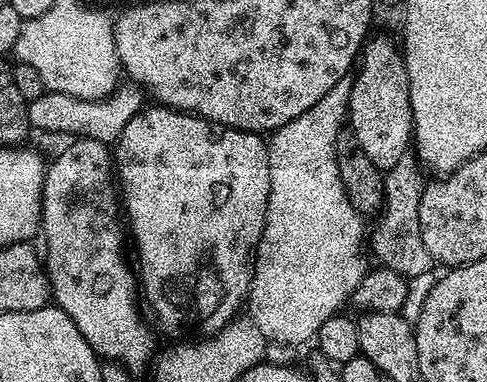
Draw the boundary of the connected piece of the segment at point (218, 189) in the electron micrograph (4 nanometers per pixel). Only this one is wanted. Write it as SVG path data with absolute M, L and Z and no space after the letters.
M168 106L142 107L140 112L127 122L123 134L115 142L115 176L119 181L119 196L123 201L123 216L127 221L131 240L137 243L137 260L135 256L135 272L139 277L139 292L143 297L146 309L157 315L156 327L169 336L185 338L188 332L198 332L201 338L212 338L224 332L227 325L242 311L246 303L249 287L252 284L254 252L264 230L265 215L267 214L268 192L271 179L268 174L267 144L258 133L244 132L238 128L222 128L220 124L212 124L202 116L193 116L189 112L177 112Z

